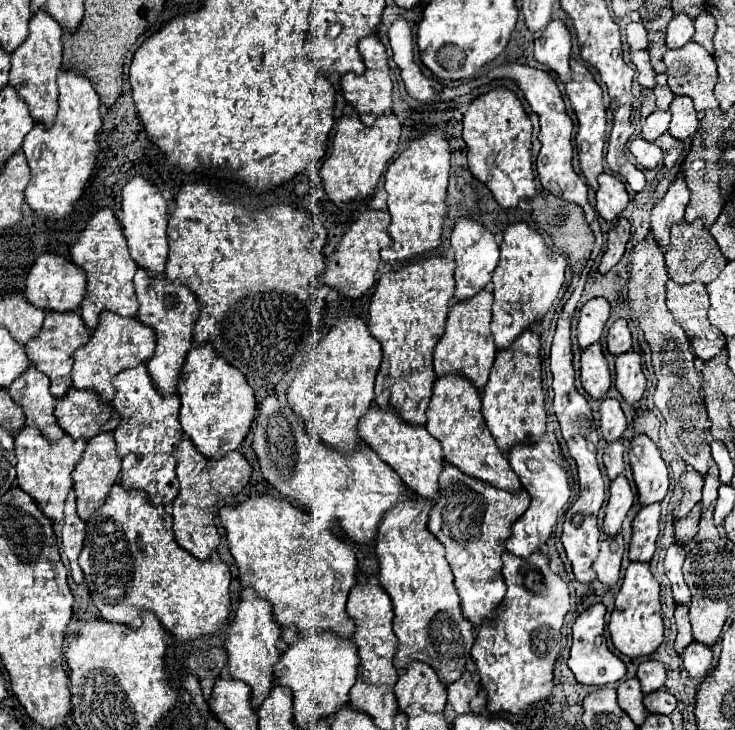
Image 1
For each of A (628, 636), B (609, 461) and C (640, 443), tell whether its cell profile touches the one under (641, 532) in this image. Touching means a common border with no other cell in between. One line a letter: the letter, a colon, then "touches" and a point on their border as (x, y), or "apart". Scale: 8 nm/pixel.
A: touches (640, 561)
B: apart
C: touches (650, 503)

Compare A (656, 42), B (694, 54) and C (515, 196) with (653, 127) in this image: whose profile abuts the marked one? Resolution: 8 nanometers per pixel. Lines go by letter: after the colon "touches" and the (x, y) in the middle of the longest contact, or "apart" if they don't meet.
A: apart
B: apart
C: apart

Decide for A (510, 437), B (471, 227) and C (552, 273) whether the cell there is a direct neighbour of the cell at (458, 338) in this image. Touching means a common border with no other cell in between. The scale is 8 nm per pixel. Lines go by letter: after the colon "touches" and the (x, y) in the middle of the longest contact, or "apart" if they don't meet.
A: touches (490, 371)
B: touches (472, 295)
C: touches (491, 318)

